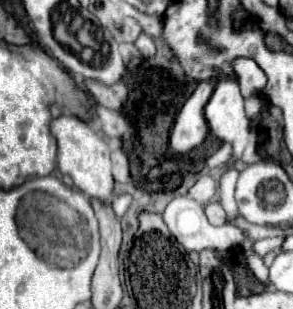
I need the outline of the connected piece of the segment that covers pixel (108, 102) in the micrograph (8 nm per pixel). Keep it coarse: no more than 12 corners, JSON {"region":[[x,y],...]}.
{"region":[[93,82],[91,94],[105,108],[121,110],[127,102],[123,82]]}

